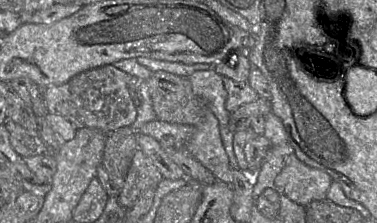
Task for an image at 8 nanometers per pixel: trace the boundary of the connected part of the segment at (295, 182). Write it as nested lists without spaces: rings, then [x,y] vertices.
[[[295,154],[289,157],[288,163],[275,180],[279,190],[304,207],[313,201],[326,199],[332,182],[328,173],[308,166]]]

